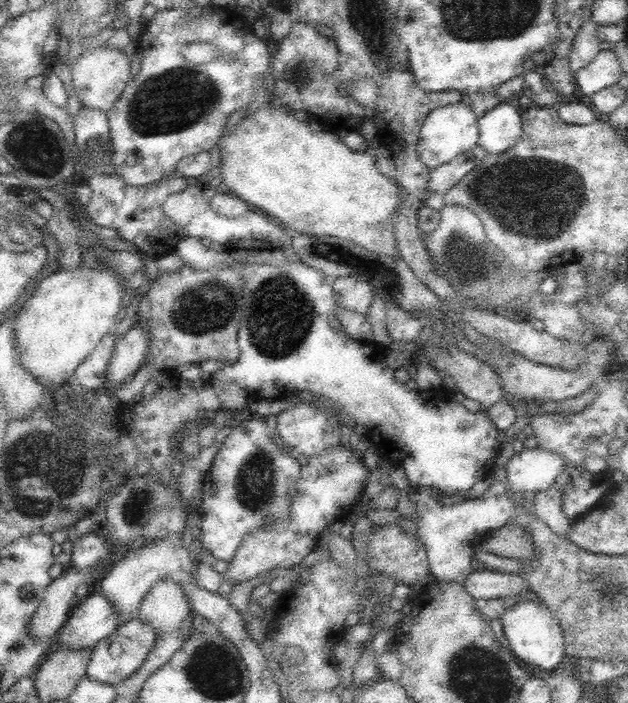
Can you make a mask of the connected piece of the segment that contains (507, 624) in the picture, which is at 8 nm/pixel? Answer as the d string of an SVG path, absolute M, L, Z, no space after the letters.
M518 598L516 604L504 612L501 621L506 645L522 664L538 666L542 670L554 670L564 660L563 630L558 619L544 603L535 598Z

